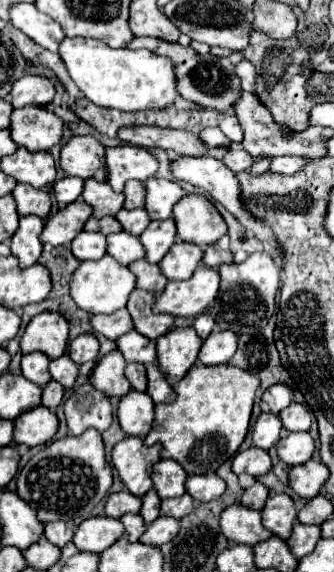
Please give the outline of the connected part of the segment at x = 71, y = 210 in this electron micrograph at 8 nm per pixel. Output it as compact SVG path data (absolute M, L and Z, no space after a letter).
M74 201L68 207L60 209L54 217L48 219L40 239L42 243L50 243L54 247L58 245L70 245L72 239L84 229L84 223L88 221L88 217L92 215L92 205L84 203L84 201Z

